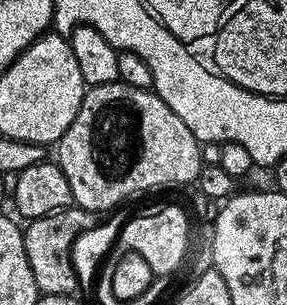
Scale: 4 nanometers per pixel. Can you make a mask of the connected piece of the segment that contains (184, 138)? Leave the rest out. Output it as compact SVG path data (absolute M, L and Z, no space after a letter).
M122 82L93 84L83 93L81 110L73 118L73 126L59 140L57 163L69 178L69 190L73 190L73 201L78 207L96 214L115 208L126 196L135 196L146 188L167 188L170 184L194 185L199 172L205 167L200 152L201 142L169 110L169 106L153 90L129 86Z

